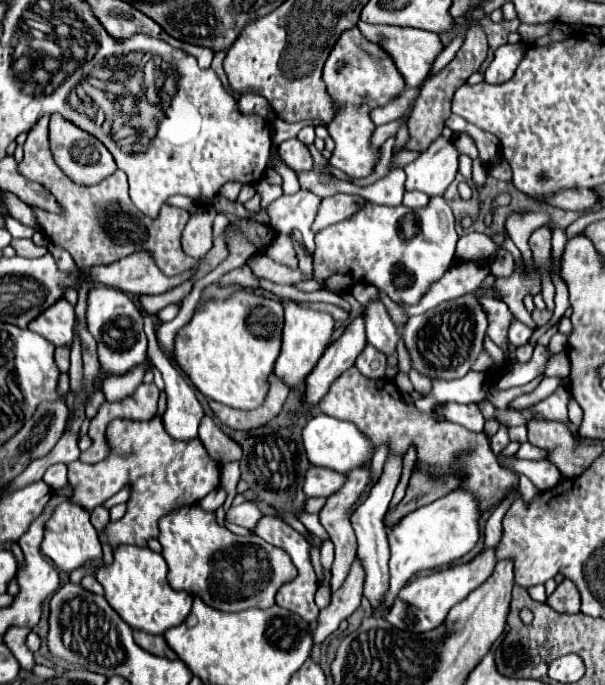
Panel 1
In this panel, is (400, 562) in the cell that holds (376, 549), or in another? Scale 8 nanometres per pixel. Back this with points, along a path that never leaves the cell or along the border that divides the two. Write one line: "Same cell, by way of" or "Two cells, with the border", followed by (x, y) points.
Two cells, with the border (387, 611), (380, 607), (382, 605), (382, 598), (385, 597), (385, 593), (389, 590), (391, 550), (388, 540), (388, 528)

